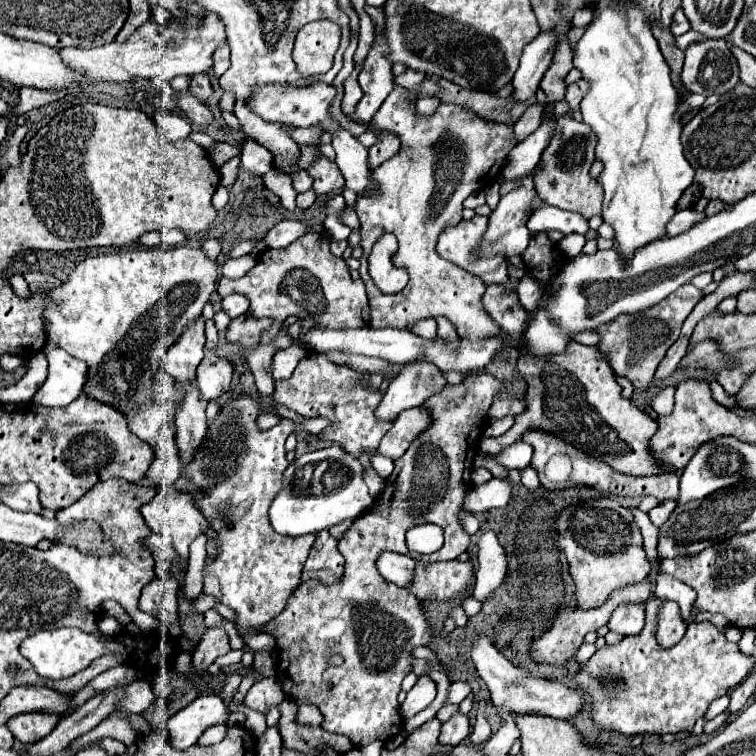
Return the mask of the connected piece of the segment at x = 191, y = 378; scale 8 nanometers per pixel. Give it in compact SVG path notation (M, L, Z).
M203 317L193 321L181 339L165 355L165 371L179 383L195 385L195 371L205 355L205 325Z

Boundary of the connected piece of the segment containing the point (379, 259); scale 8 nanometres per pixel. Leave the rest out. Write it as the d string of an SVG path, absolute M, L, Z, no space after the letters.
M385 233L375 241L371 255L367 259L371 279L381 291L387 291L387 293L399 293L409 281L407 271L397 269L391 263L391 255L395 251L397 251L397 237L393 233Z

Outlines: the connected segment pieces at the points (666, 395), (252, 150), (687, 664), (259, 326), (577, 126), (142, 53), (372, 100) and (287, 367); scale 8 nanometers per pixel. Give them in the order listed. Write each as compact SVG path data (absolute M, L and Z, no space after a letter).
M669 385L657 389L657 393L651 399L651 407L655 409L655 413L671 413L671 409L673 409L673 393L675 393L675 389L669 387Z
M245 139L241 147L241 169L255 175L265 175L271 167L273 167L273 155L269 155L269 151L259 143Z
M661 599L645 603L645 627L637 637L603 645L575 673L577 691L587 699L593 723L603 731L655 737L691 731L709 703L729 693L755 667L755 659L741 653L739 645L727 641L725 633L709 621L689 623L685 637L675 647L661 649L655 641L659 603Z
M241 315L237 319L231 319L227 327L227 339L241 345L255 345L259 343L259 337L265 329L269 329L269 319L253 319L251 315Z
M569 115L557 119L557 131L541 155L541 171L535 175L535 189L539 197L553 207L573 211L591 219L601 215L601 187L589 177L589 167L595 161L595 135L583 121L573 121Z
M185 9L181 19L171 17L165 23L165 27L157 25L157 21L151 17L125 43L113 41L95 49L69 47L61 51L61 57L67 65L75 67L91 79L115 83L125 83L131 77L171 81L175 75L207 73L213 67L213 53L223 45L227 45L225 23L217 13L203 11L201 15L195 15L189 9Z
M381 41L375 49L369 51L367 59L363 61L363 69L359 73L363 99L357 103L353 113L345 115L353 123L367 125L381 107L381 103L387 99L389 91L395 87L391 75L391 63L387 61L385 53L387 53L387 43Z
M293 343L289 349L283 349L283 351L277 351L273 355L273 361L269 365L269 375L279 381L279 379L289 379L289 375L293 373L293 369L297 367L297 363L307 355L307 351L299 345L299 343Z

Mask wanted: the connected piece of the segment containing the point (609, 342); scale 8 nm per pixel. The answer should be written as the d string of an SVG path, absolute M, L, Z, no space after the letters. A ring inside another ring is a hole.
M685 283L673 295L669 295L669 299L657 303L657 307L649 307L649 311L643 311L641 315L621 315L607 327L599 327L597 333L603 335L599 349L609 355L613 371L617 375L625 375L637 389L647 389L653 381L657 363L665 357L665 351L675 343L683 321L701 299L703 291L699 291L691 283Z

